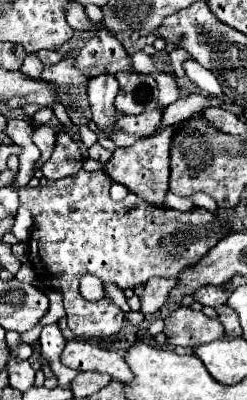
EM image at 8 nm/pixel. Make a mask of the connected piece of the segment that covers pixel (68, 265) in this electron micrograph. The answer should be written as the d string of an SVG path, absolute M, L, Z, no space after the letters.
M81 169L71 177L63 177L59 181L49 181L45 187L19 187L21 205L25 205L33 213L33 233L29 239L29 261L37 271L37 279L49 287L59 289L63 293L63 303L67 309L69 329L77 337L109 337L115 335L125 321L125 313L109 299L101 299L97 303L85 301L79 295L79 279L87 273L97 275L101 281L113 281L119 289L135 289L137 285L147 283L151 277L177 277L185 267L195 265L211 247L215 247L223 237L231 233L229 221L225 215L211 215L205 209L195 209L189 213L181 213L175 209L151 207L137 195L129 193L123 201L115 203L109 197L111 177L103 171L89 173Z

